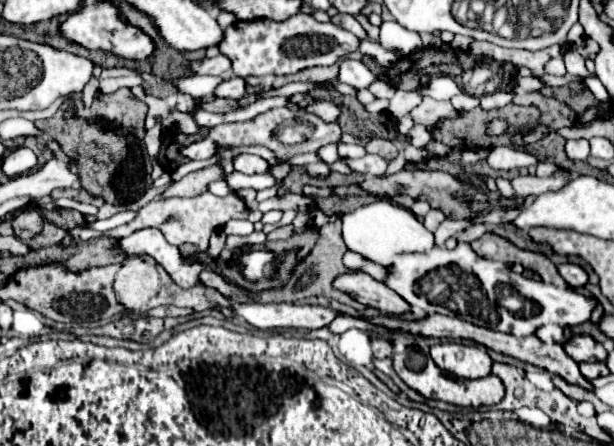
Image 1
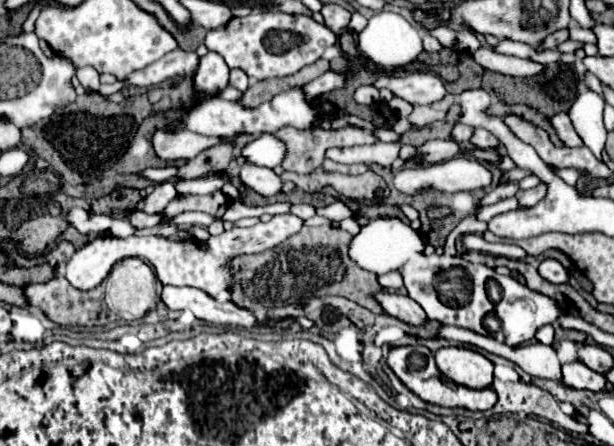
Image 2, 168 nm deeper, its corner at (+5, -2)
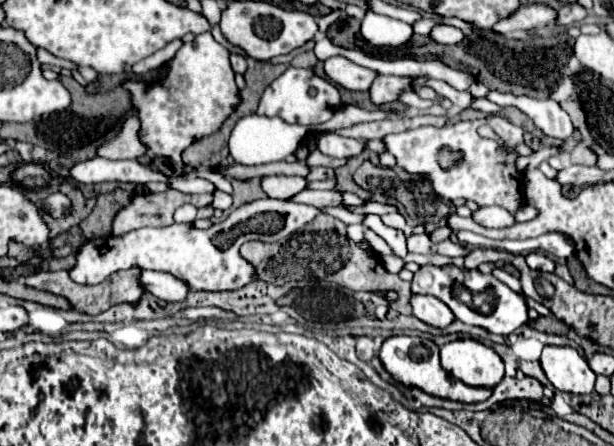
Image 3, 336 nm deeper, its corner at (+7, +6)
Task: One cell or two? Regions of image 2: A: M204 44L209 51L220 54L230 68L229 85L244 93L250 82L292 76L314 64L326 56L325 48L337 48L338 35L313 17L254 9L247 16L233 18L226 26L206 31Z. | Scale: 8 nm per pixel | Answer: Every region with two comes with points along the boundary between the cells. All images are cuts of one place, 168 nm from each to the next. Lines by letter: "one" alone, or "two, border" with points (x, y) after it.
A: two, border (230, 69), (240, 69), (251, 81)

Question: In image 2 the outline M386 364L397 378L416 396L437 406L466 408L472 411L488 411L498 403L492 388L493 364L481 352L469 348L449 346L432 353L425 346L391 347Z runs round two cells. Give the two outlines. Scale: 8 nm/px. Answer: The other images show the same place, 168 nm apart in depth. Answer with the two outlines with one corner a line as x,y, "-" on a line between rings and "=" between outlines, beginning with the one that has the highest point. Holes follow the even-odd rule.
423,345
391,347
386,358
386,364
394,374
396,374
397,378
399,378
413,394
421,398
421,400
429,402
429,404
484,412
498,403
497,394
492,387
476,390
467,388
467,386
461,384
455,384
453,381
448,381
444,378
437,368
434,353
=
449,346
434,353
438,370
448,381
480,390
492,387
493,364
481,352

